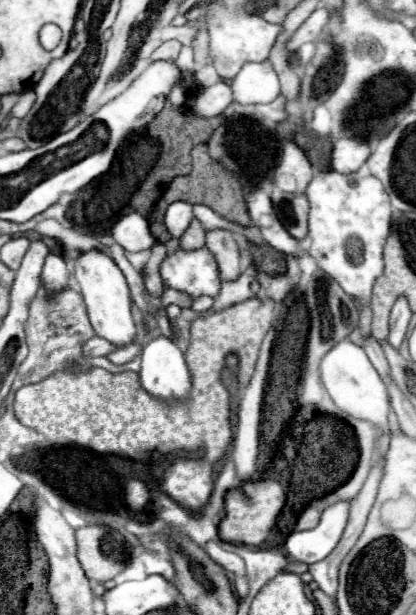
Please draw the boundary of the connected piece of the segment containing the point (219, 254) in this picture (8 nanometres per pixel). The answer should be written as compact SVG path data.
M208 231L206 249L214 255L222 281L236 281L240 271L240 249L230 231Z

